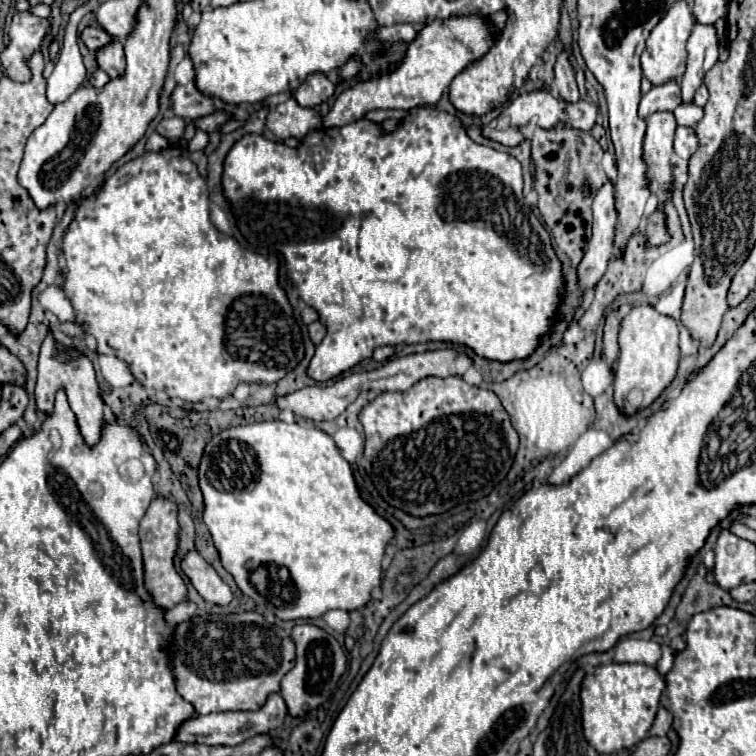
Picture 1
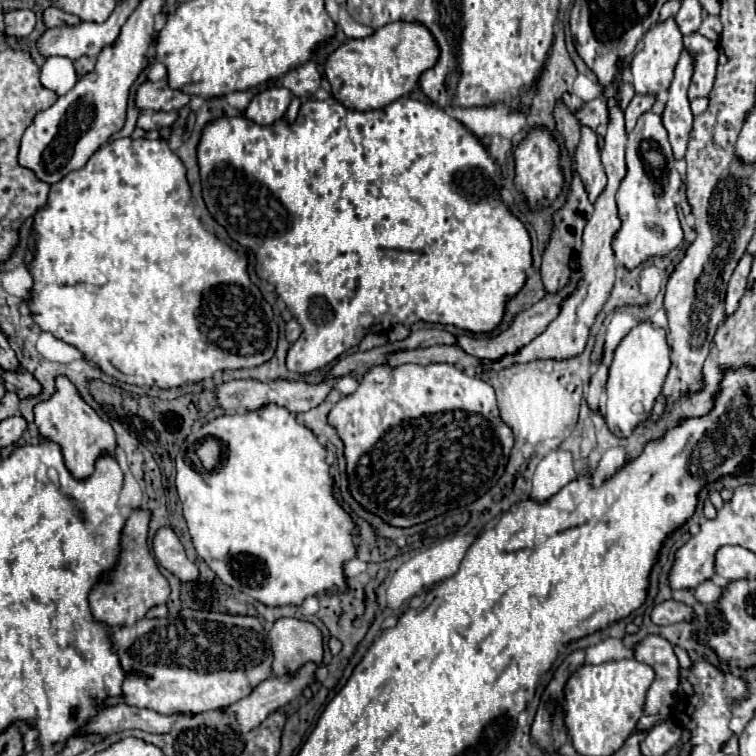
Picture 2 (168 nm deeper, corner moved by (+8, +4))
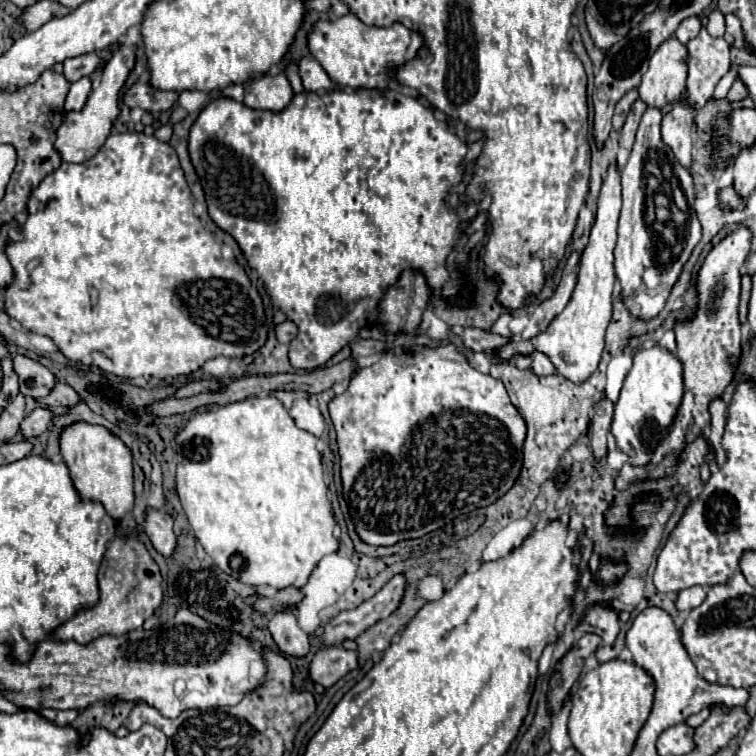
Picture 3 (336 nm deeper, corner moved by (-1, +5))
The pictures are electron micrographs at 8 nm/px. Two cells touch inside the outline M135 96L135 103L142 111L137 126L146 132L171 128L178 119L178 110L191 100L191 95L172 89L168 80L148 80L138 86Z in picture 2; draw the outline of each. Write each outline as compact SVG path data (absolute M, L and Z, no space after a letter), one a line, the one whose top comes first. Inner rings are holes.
M168 80L142 83L137 88L135 103L142 111L169 112L190 104L191 95L172 89Z
M178 110L169 112L144 111L138 118L137 126L144 131L160 130L162 127L172 127L178 119Z

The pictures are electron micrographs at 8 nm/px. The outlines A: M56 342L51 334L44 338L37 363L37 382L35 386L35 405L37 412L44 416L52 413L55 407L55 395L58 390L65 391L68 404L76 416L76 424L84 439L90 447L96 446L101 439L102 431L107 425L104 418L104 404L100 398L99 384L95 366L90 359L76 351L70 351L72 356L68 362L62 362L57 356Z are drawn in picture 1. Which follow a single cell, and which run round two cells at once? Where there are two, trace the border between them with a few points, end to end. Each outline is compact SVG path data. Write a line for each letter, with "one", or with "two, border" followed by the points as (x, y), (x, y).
A: one

